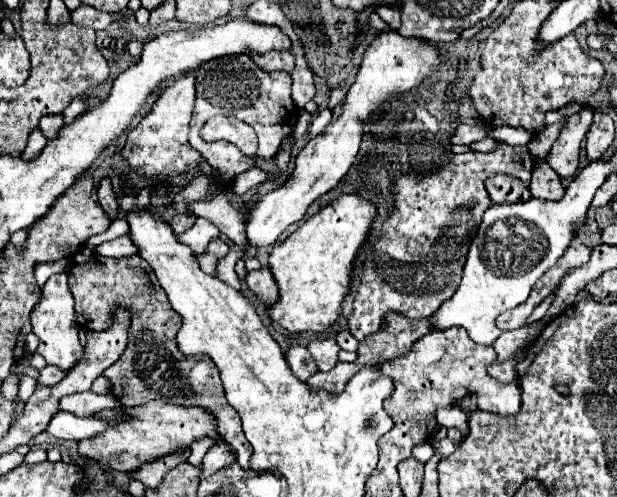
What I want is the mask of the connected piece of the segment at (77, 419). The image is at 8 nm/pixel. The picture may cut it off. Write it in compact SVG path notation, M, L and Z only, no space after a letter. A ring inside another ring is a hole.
M59 410L51 422L47 424L45 432L49 432L51 436L59 438L59 440L83 440L83 438L91 438L103 430L107 430L111 426L109 420L99 418L95 414L91 416L77 416L73 412L65 412Z

